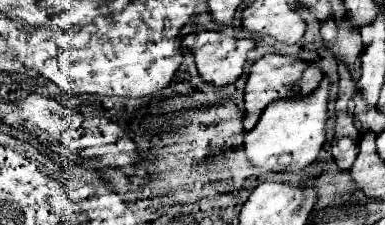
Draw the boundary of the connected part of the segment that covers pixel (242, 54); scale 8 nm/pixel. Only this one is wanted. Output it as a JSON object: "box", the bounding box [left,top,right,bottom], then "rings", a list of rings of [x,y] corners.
{"box":[183,31,255,83],"rings":[[[199,31],[183,37],[183,47],[195,55],[197,69],[207,83],[233,83],[247,61],[247,53],[255,47],[253,39],[235,39],[223,31]]]}

